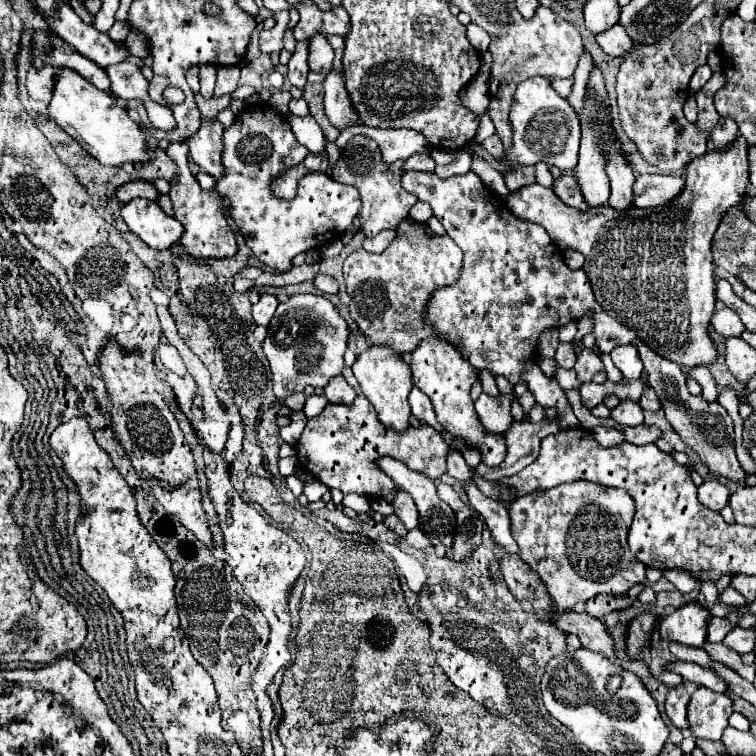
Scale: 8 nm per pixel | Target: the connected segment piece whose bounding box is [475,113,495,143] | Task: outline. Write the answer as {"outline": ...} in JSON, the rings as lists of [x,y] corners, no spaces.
{"outline":[[[485,113],[483,117],[481,117],[481,125],[479,125],[479,131],[477,131],[477,135],[475,135],[475,141],[477,143],[483,143],[487,137],[491,137],[495,133],[495,127],[493,127],[493,121],[489,119],[489,113]]]}

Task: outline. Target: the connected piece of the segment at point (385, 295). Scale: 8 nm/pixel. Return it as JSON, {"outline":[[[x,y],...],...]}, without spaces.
{"outline":[[[403,219],[401,225],[397,227],[397,237],[393,243],[379,255],[373,255],[365,249],[355,249],[343,265],[343,275],[347,281],[347,295],[349,295],[349,311],[351,319],[357,323],[357,327],[363,331],[363,335],[373,343],[373,345],[389,345],[395,351],[401,353],[411,353],[415,347],[427,339],[437,335],[437,331],[425,323],[425,309],[427,301],[433,295],[433,291],[453,285],[459,279],[461,273],[461,261],[463,253],[461,249],[453,243],[449,235],[437,235],[433,233],[427,225]]]}

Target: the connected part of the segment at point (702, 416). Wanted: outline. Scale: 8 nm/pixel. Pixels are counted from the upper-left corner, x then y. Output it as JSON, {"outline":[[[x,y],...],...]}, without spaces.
{"outline":[[[637,341],[637,351],[639,357],[645,365],[645,373],[647,373],[647,383],[655,389],[657,397],[661,399],[663,411],[667,421],[673,425],[675,433],[679,433],[679,437],[701,457],[701,461],[717,475],[727,477],[727,479],[735,479],[735,481],[745,481],[745,471],[737,461],[735,455],[735,445],[733,445],[733,421],[727,415],[725,407],[721,403],[707,403],[705,399],[701,399],[701,395],[691,395],[687,391],[687,383],[685,383],[685,373],[679,365],[659,357],[655,351],[651,351],[649,347],[645,347],[641,341]]]}

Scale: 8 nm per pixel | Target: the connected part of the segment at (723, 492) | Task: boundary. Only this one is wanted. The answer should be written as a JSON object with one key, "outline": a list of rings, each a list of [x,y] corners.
{"outline":[[[717,479],[705,481],[705,483],[699,487],[699,501],[701,501],[703,505],[707,505],[709,509],[713,509],[713,511],[721,511],[721,509],[727,505],[729,495],[731,495],[731,491],[727,489],[727,485],[723,485],[723,483],[717,481]]]}

